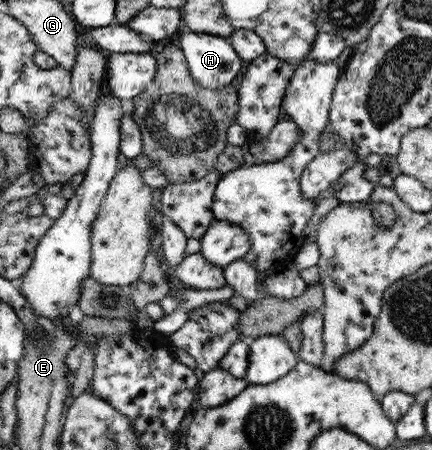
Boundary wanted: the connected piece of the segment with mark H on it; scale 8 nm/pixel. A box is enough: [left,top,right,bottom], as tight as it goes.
[179,30,243,90]

